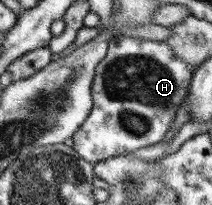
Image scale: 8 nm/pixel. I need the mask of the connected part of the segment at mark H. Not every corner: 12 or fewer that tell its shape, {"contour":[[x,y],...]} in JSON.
{"contour":[[110,37],[71,149],[93,165],[167,138],[192,65]]}

